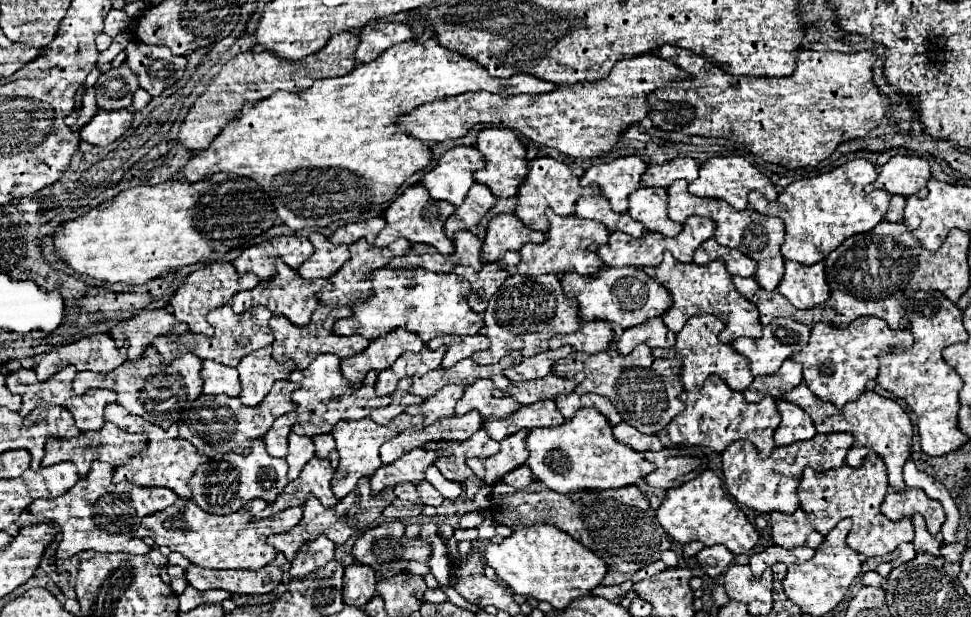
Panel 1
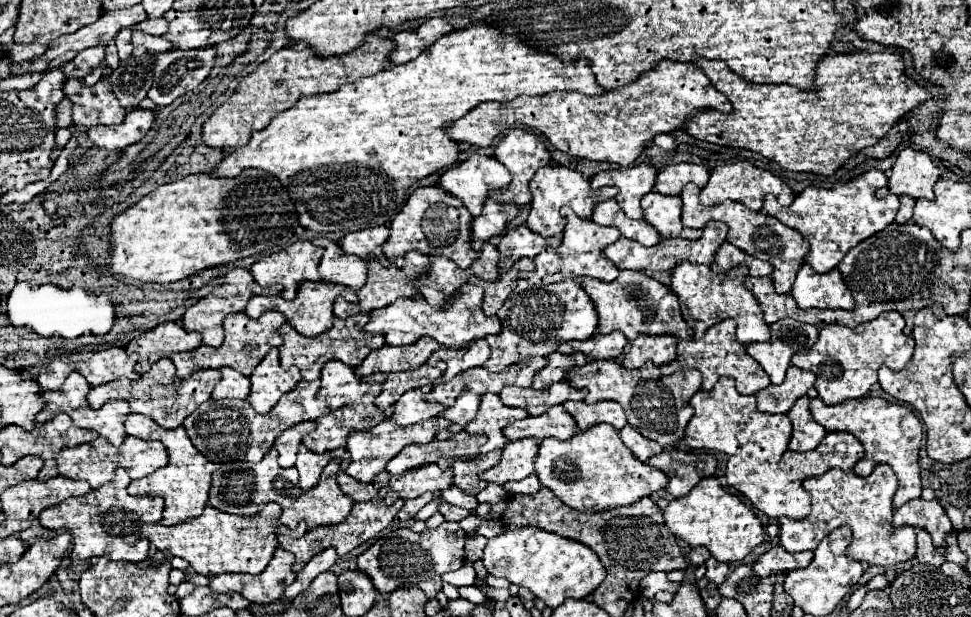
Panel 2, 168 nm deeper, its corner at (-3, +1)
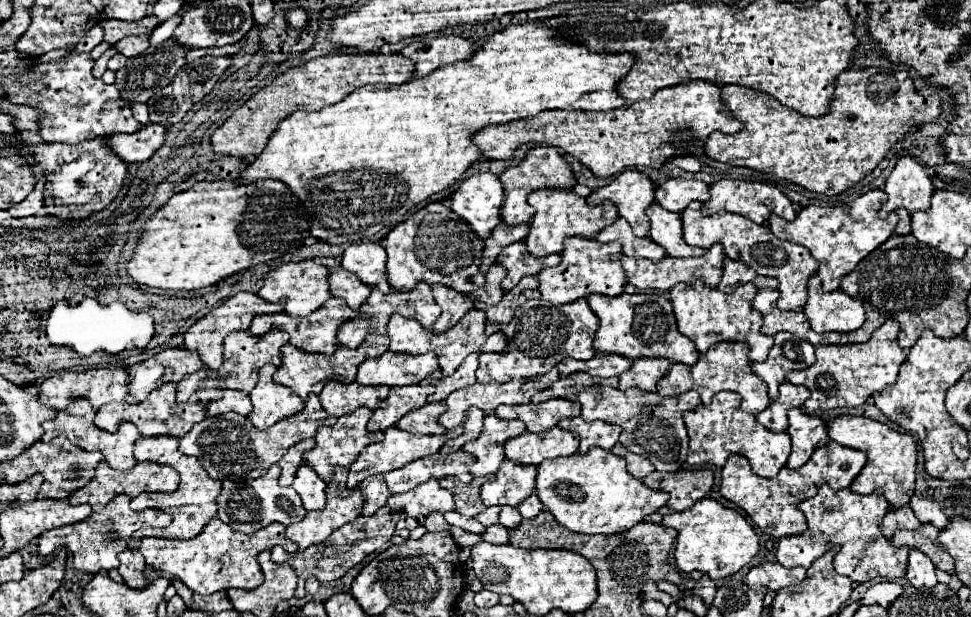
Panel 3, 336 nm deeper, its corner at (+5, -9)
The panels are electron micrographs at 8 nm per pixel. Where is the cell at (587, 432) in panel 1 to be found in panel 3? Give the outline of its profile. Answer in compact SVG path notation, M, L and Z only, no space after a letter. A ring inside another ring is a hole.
M600 447L590 449L586 455L548 459L538 467L536 495L560 525L574 533L586 535L618 535L634 525L648 521L648 517L668 503L662 491L650 491L642 481L626 471L624 459Z

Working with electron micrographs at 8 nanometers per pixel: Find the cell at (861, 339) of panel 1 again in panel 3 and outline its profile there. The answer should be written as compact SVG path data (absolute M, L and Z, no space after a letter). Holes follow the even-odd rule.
M886 321L878 331L874 331L872 339L856 345L818 345L816 347L816 363L804 371L790 371L788 381L792 385L804 385L810 389L810 399L804 403L806 413L814 415L822 409L836 407L858 407L872 393L882 391L886 385L894 383L898 377L898 369L906 359L906 351L898 347L896 337L900 333L898 321Z

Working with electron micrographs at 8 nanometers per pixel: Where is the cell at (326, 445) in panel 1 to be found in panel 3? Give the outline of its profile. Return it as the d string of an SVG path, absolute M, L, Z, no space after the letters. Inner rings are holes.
M382 475L368 477L366 481L360 483L360 487L362 487L362 493L366 495L366 503L364 503L362 515L374 515L380 507L386 505L388 497L392 495L390 489L386 487L386 481L384 481Z

